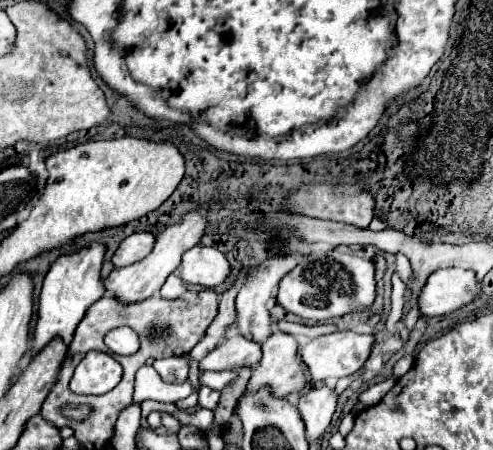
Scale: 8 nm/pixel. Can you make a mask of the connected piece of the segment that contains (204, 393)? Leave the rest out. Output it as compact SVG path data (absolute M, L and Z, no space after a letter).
M201 385L197 393L199 393L197 405L199 405L199 407L205 407L205 409L211 409L211 405L217 403L217 399L219 399L219 391L215 391L215 389L211 389L211 387L205 387L205 385Z

